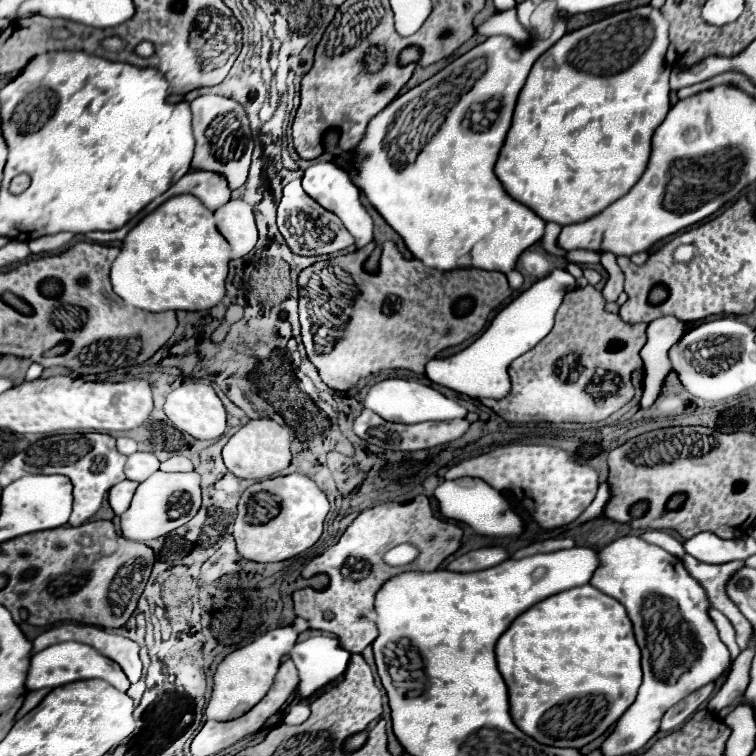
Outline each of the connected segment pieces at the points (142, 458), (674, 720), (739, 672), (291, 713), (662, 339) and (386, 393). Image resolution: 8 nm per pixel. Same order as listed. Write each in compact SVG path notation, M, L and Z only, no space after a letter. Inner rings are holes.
M134 452L126 462L126 478L134 482L144 482L160 468L158 458L152 452Z
M706 684L706 686L702 686L698 692L692 692L692 694L688 694L684 700L680 700L678 704L674 704L674 706L664 714L660 728L662 728L664 732L672 732L674 728L682 726L682 724L696 712L696 708L698 708L702 702L708 700L710 692L712 692L712 686Z
M752 650L740 652L740 656L734 660L732 670L724 682L724 686L718 690L718 694L708 702L708 710L710 712L720 712L724 706L732 704L738 696L744 696L746 688L748 688L748 668L752 664Z
M300 700L300 702L296 702L296 704L288 710L288 714L284 716L284 722L286 722L286 724L302 724L308 716L310 716L308 702L306 702L306 700Z
M662 316L648 324L648 340L640 350L644 362L644 394L640 400L642 408L648 408L658 398L662 382L672 370L668 362L668 350L684 334L684 330L684 322L674 316Z
M386 378L376 382L366 398L364 406L374 410L378 416L390 422L404 422L404 424L418 424L426 420L452 420L452 418L466 418L466 408L460 406L458 402L446 398L442 392L420 384L418 380L404 380L404 378Z

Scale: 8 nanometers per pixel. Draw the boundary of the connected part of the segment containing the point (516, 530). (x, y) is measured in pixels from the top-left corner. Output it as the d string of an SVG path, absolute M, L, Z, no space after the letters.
M480 478L446 480L436 488L434 496L440 504L440 512L444 518L464 522L482 536L520 536L522 534L520 516L510 510L510 504L506 502L506 498L498 490L488 486Z

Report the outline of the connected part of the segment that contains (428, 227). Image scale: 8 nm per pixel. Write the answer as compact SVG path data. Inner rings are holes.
M557 17L554 30L552 30L552 34L550 34L550 38L546 38L546 40L534 40L534 42L532 42L530 46L520 46L520 44L516 44L516 40L512 40L510 36L492 36L492 38L488 38L488 40L486 40L486 42L482 42L480 46L472 48L472 50L470 50L470 54L466 52L466 54L464 54L464 58L466 58L466 60L462 60L462 56L460 56L460 58L456 58L456 60L454 60L454 62L450 62L450 64L448 64L446 68L442 68L442 70L440 70L438 74L434 74L432 78L428 78L426 82L422 82L422 84L414 86L412 90L408 90L406 94L402 94L402 96L394 98L394 106L396 106L396 126L394 126L394 130L392 130L392 134L394 134L394 136L390 134L390 130L388 130L388 128L372 128L372 130L370 130L370 122L368 122L368 130L366 130L364 138L360 140L360 144L358 144L358 146L354 146L354 150L352 150L352 160L350 160L350 170L348 170L348 176L350 176L352 184L354 184L354 186L356 186L356 188L358 188L358 190L360 190L360 192L362 192L362 194L364 194L364 196L368 198L368 202L370 202L370 204L372 204L372 206L374 206L374 208L378 210L378 214L380 214L380 216L382 216L382 218L384 218L384 220L386 220L386 222L388 222L388 224L390 224L390 226L392 226L392 228L394 228L394 230L396 230L396 232L398 232L398 234L402 236L402 240L404 240L406 248L408 248L408 250L410 250L410 252L412 252L412 254L414 254L414 256L416 256L418 260L422 260L422 262L424 262L426 266L430 266L430 268L438 268L438 270L440 271L451 271L454 270L454 268L472 267L480 268L480 270L498 271L507 274L515 268L516 262L518 262L518 256L520 256L520 254L522 254L522 252L524 252L526 248L530 248L530 246L534 246L536 242L540 242L540 238L544 236L544 226L546 226L546 222L544 222L544 220L542 220L540 216L536 216L536 212L532 212L532 210L530 210L528 206L524 206L524 204L520 204L520 202L512 200L512 198L510 198L510 196L508 196L508 194L504 192L504 188L502 188L500 180L498 180L498 178L496 178L496 174L494 174L494 162L496 162L496 158L498 158L498 152L500 152L500 148L502 148L502 144L504 144L506 132L508 132L508 128L510 128L510 122L512 122L512 110L514 110L514 104L516 104L518 92L522 90L522 86L524 86L524 82L526 82L526 76L528 76L528 72L530 72L530 68L532 68L534 60L536 60L536 58L538 58L540 54L544 54L544 52L546 52L546 50L548 50L548 48L550 48L550 46L552 46L552 44L554 44L556 40L560 40L560 38L562 38L562 36L566 34L566 22L568 22L568 18ZM470 80L472 80L472 84L474 84L474 82L476 82L476 84L474 84L474 86L472 86L472 88L470 88L470 90L466 92L466 88L468 88L468 82L470 82ZM456 88L464 88L464 92L466 92L466 94L462 94L462 96L460 96L460 100L458 100L458 102L456 102L456 104L452 106L452 98L454 98L454 90L456 90ZM444 116L446 116L446 122L444 122L444 124L440 126L440 130L438 130L438 132L436 132L436 134L432 136L432 132L434 132L434 126L436 126L436 122L438 122L438 120L442 120Z

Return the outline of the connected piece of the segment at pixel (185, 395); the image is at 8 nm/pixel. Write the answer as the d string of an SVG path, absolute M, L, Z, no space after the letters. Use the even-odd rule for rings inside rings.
M186 380L180 388L176 388L168 394L166 404L164 404L164 412L172 420L174 428L188 432L190 436L194 436L198 440L216 440L226 430L224 406L222 406L220 398L216 396L216 392L212 390L212 386L208 386L208 384Z

